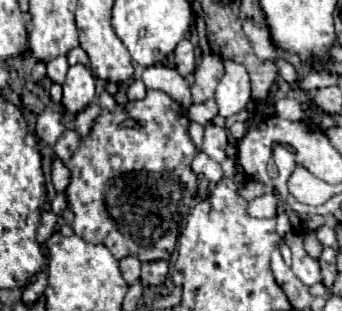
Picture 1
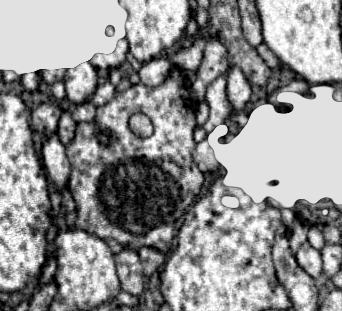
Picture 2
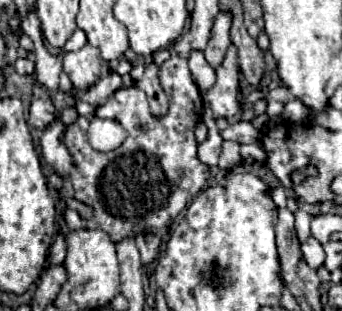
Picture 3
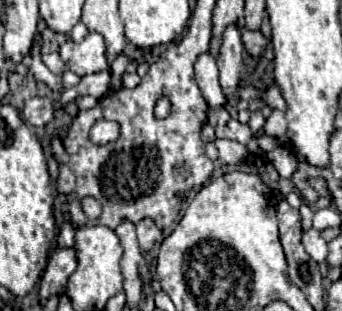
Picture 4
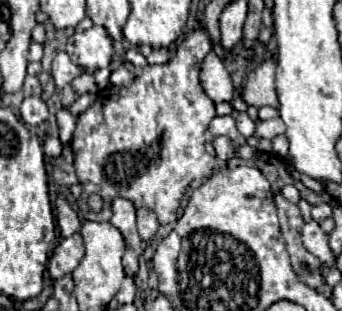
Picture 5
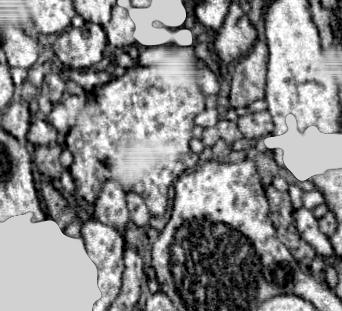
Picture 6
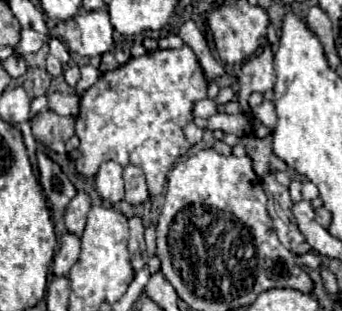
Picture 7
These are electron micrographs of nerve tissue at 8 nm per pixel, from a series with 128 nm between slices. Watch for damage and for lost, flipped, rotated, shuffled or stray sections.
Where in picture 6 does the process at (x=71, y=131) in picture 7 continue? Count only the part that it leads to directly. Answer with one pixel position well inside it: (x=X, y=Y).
(x=47, y=160)

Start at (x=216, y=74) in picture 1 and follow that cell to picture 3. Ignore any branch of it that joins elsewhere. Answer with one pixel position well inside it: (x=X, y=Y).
(x=219, y=41)

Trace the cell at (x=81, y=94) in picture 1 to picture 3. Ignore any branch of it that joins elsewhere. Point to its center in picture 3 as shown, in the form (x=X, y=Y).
(x=83, y=67)

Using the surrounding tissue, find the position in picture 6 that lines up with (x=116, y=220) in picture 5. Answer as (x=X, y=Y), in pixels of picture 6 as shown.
(x=110, y=223)

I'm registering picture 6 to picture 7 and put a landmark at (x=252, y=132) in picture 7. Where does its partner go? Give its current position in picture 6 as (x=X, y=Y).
(x=250, y=138)

